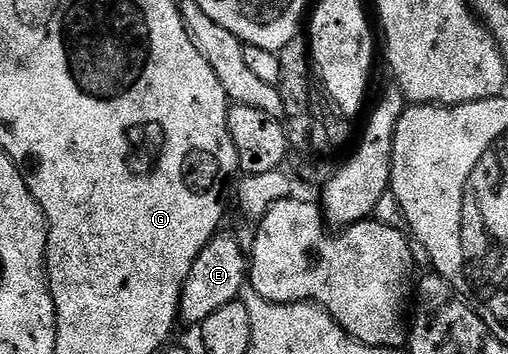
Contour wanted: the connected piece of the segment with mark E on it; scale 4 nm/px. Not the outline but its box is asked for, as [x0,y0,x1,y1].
[179,234,250,326]

